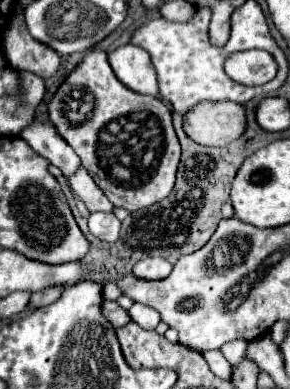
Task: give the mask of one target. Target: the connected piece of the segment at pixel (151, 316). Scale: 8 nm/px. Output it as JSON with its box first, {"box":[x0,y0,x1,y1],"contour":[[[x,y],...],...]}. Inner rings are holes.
{"box":[128,303,162,329],"contour":[[[134,303],[130,309],[128,309],[128,315],[134,323],[138,323],[142,329],[156,329],[156,325],[162,321],[158,311],[150,309],[148,305],[142,305],[142,303]]]}

